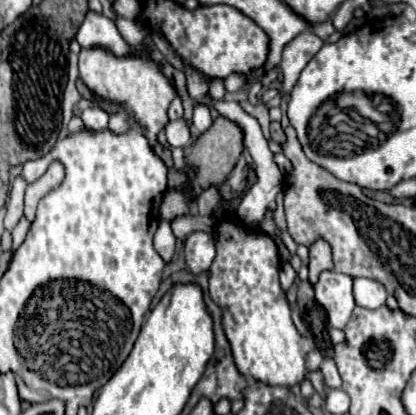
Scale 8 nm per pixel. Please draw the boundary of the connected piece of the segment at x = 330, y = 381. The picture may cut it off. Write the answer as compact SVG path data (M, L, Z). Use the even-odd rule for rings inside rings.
M324 359L324 363L320 365L322 373L324 373L324 379L326 379L326 387L330 389L340 389L342 387L342 379L340 379L340 373L338 373L338 367L334 363L334 359Z

